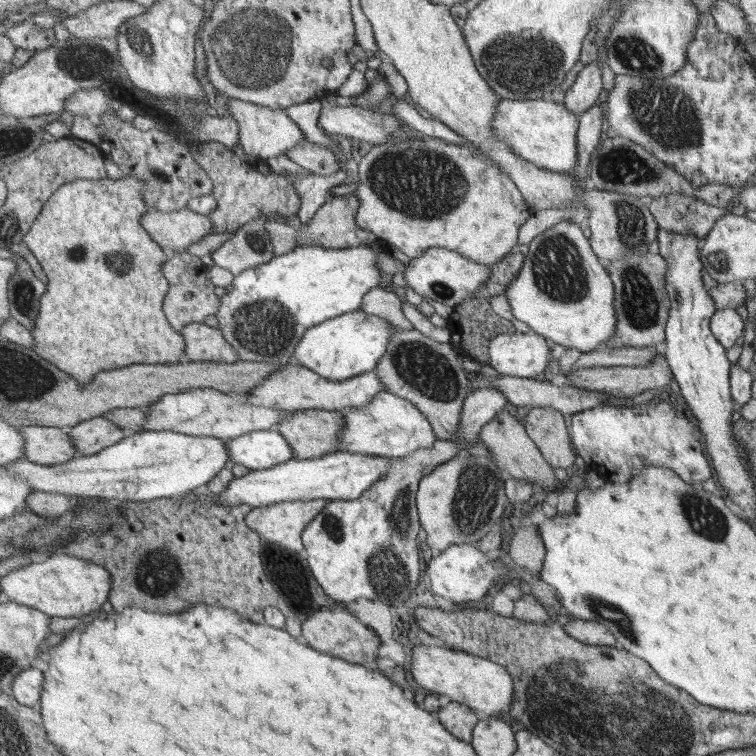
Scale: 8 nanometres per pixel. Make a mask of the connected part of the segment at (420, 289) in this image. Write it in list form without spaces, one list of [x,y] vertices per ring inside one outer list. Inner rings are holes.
[[[435,247],[425,250],[425,253],[418,258],[412,258],[403,274],[408,286],[422,297],[437,300],[454,308],[465,298],[473,296],[475,290],[480,290],[480,287],[491,278],[491,268],[486,263],[465,258],[458,251]]]

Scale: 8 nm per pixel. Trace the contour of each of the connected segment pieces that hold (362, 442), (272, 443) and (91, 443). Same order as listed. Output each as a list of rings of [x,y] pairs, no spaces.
[[[390,392],[378,393],[366,407],[342,410],[345,428],[339,432],[339,450],[386,458],[406,456],[422,448],[432,448],[437,435],[426,414],[413,403]]]
[[[257,430],[228,439],[230,466],[241,465],[250,471],[270,469],[295,458],[287,438],[277,430]]]
[[[102,416],[84,420],[68,430],[80,456],[96,454],[127,435],[127,431]]]

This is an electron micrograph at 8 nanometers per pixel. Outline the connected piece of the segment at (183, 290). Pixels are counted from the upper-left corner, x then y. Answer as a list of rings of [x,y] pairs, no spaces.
[[[172,252],[170,260],[163,264],[162,272],[168,279],[170,288],[165,296],[163,311],[172,326],[178,326],[178,330],[183,330],[190,323],[204,323],[204,318],[210,314],[216,314],[221,308],[221,300],[216,296],[196,296],[206,292],[204,282],[200,280],[200,274],[204,267],[200,260],[190,254],[183,255],[181,252]]]

